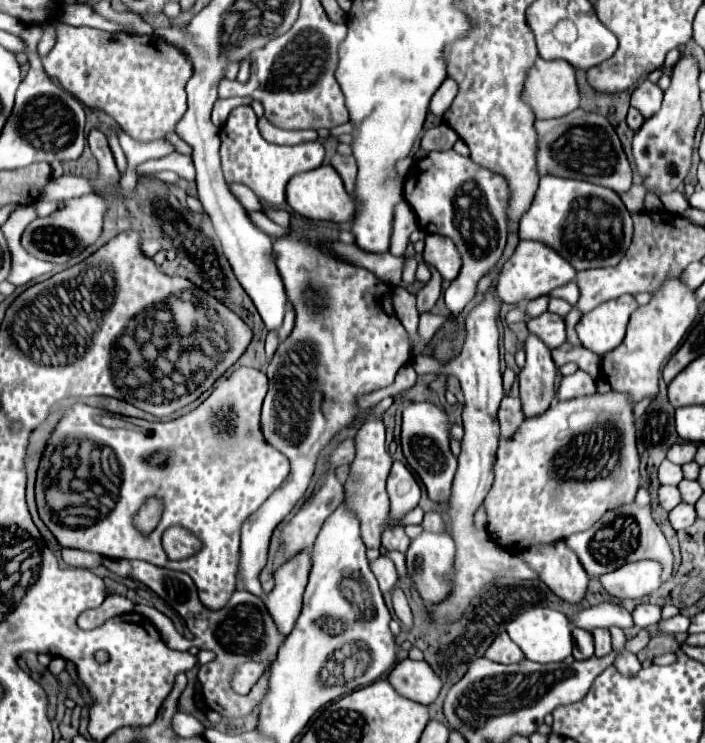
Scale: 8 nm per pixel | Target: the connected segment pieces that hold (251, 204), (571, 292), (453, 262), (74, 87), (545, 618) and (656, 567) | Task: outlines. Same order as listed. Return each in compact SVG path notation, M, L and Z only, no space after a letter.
M230 184L230 190L232 190L232 192L240 192L240 194L238 194L238 200L240 200L240 204L242 204L244 208L248 208L248 210L262 210L258 198L256 198L244 184Z
M570 282L570 284L562 286L562 288L556 288L556 290L552 290L552 296L556 296L556 298L562 298L562 300L566 300L566 302L570 302L570 304L574 306L574 304L578 302L578 298L580 298L580 290L578 290L576 282Z
M428 234L426 236L426 248L424 248L424 262L436 266L436 270L442 274L444 280L452 282L460 274L462 260L456 244L440 234Z
M60 22L56 46L46 56L40 56L40 62L50 78L56 78L62 88L66 88L86 106L102 108L104 112L108 112L136 142L164 140L176 130L176 124L182 120L187 110L185 87L194 74L192 58L154 34L136 36L126 32L104 32L96 28L74 28Z
M532 608L532 610L520 614L518 618L514 618L506 626L506 632L522 648L526 658L532 660L532 662L540 662L540 664L562 662L566 656L572 654L572 646L574 646L572 624L558 610L552 610L552 608Z
M638 560L600 576L602 586L616 598L642 598L660 588L662 566L656 560Z

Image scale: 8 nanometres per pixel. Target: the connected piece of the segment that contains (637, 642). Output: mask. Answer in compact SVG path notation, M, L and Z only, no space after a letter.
M640 630L634 638L630 638L630 640L626 642L624 648L626 648L628 652L634 652L634 654L636 654L636 652L640 652L640 650L648 644L648 640L650 640L650 634L648 634L646 630Z

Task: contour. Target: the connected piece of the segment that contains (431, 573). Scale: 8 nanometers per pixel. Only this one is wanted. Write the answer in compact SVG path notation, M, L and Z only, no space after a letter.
M422 530L422 534L410 542L410 548L406 552L408 576L412 578L416 590L420 592L420 596L428 604L440 602L440 598L444 598L444 594L450 590L444 576L452 572L452 562L454 562L454 542L452 542L452 536L448 532L436 534L436 532Z

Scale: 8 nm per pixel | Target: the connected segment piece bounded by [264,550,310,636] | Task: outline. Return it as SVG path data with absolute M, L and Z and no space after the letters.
M310 550L290 558L274 572L274 590L264 598L264 606L282 636L288 636L300 616L302 594L310 570Z

